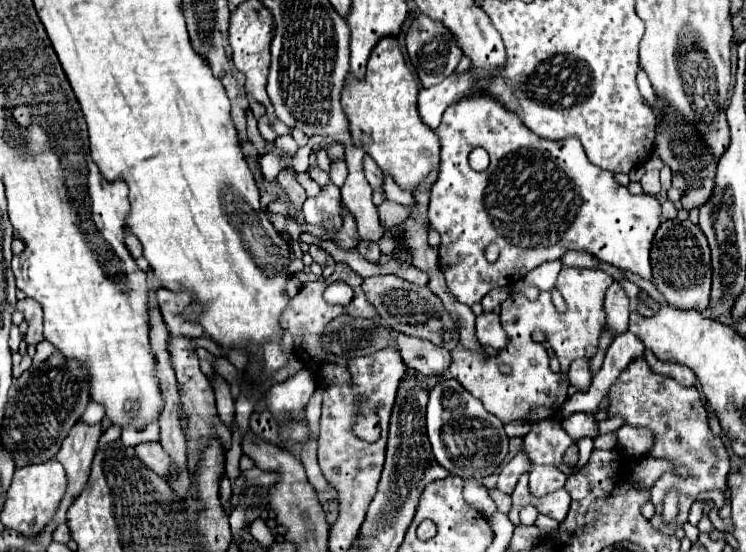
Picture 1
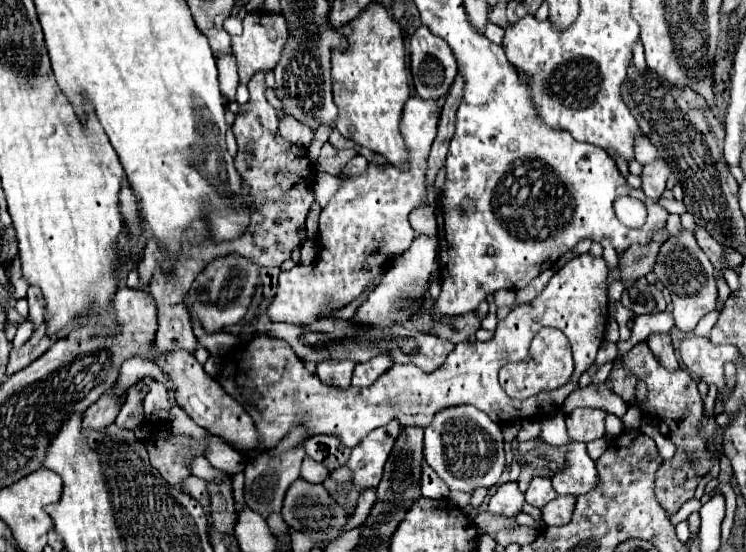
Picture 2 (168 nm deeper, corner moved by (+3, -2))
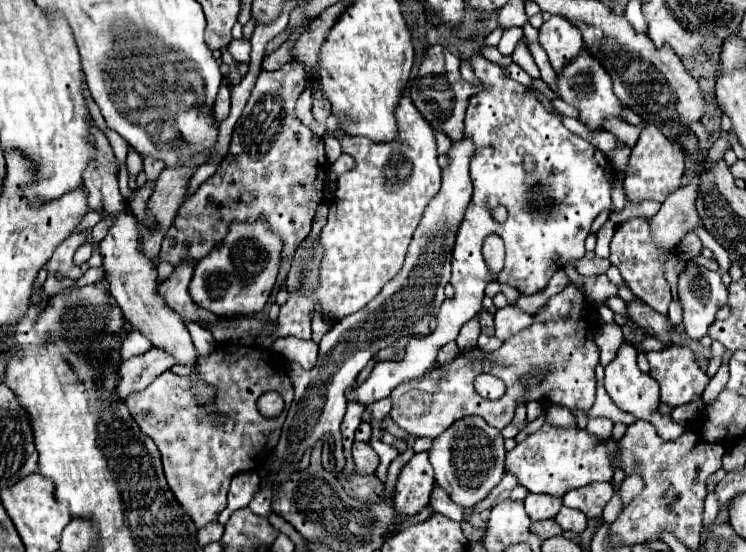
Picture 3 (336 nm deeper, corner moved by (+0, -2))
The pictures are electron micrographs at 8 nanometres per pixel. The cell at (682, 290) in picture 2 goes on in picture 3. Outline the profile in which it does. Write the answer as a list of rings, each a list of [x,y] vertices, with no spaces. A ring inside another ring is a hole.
[[[688,263],[678,275],[678,299],[684,311],[686,335],[702,339],[714,323],[716,311],[726,303],[728,289],[720,273]]]

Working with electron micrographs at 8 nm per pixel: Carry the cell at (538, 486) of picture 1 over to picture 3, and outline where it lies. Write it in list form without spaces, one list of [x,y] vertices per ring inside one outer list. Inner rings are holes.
[[[530,493],[524,499],[526,505],[526,513],[532,521],[540,521],[540,519],[552,519],[558,509],[562,507],[562,499],[560,497],[550,497],[544,493]]]

